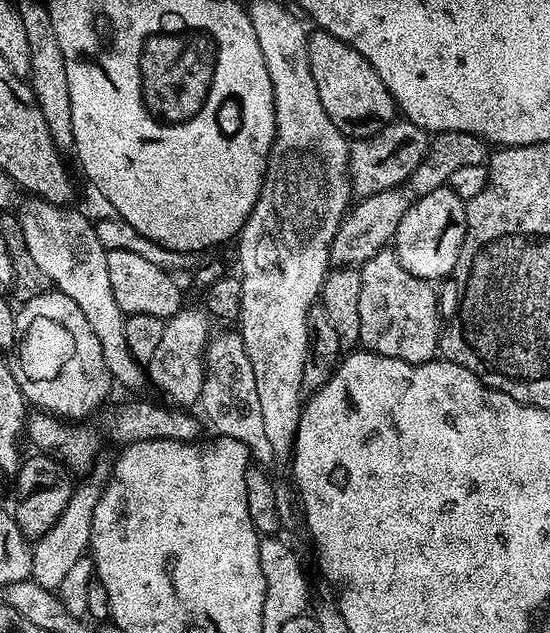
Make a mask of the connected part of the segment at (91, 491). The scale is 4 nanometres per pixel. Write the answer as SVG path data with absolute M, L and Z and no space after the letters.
M105 465L94 467L95 475L91 482L84 486L76 485L71 491L68 506L60 514L60 518L44 535L31 547L31 577L30 581L41 584L41 588L58 591L61 580L69 573L73 564L81 560L88 553L91 544L91 525L93 524L93 510L97 508L97 500L101 487L109 477L108 467Z

